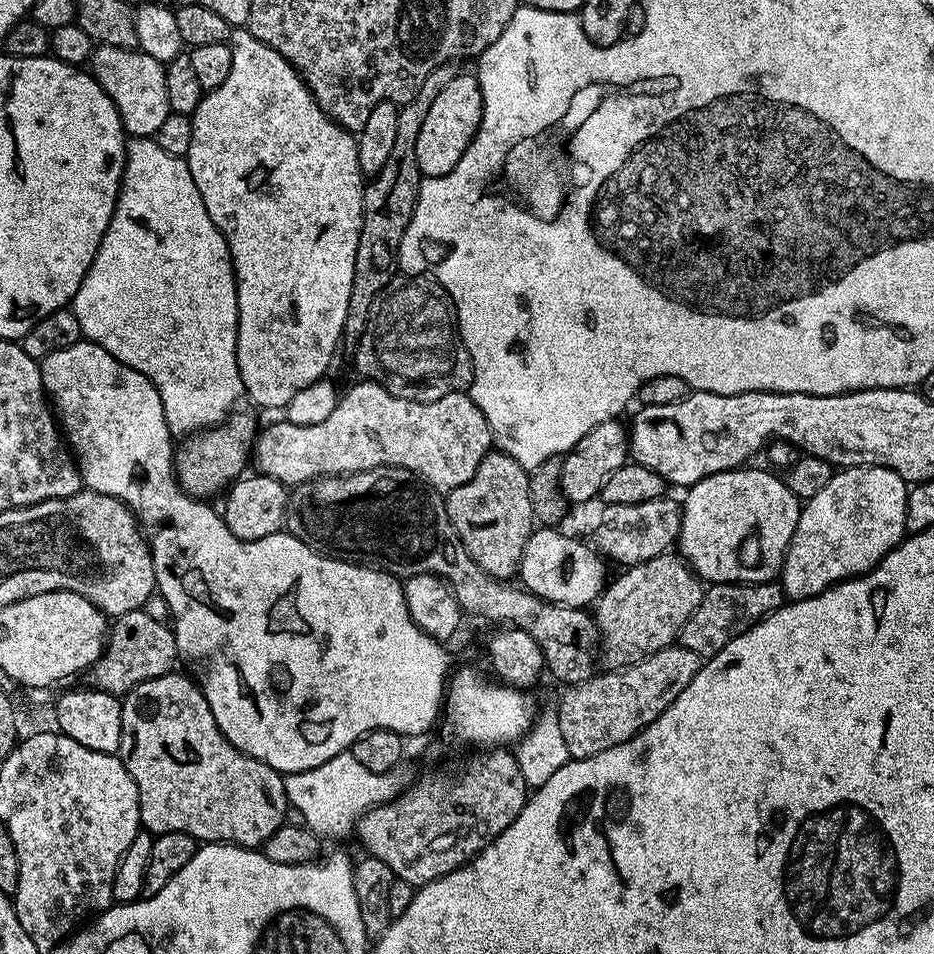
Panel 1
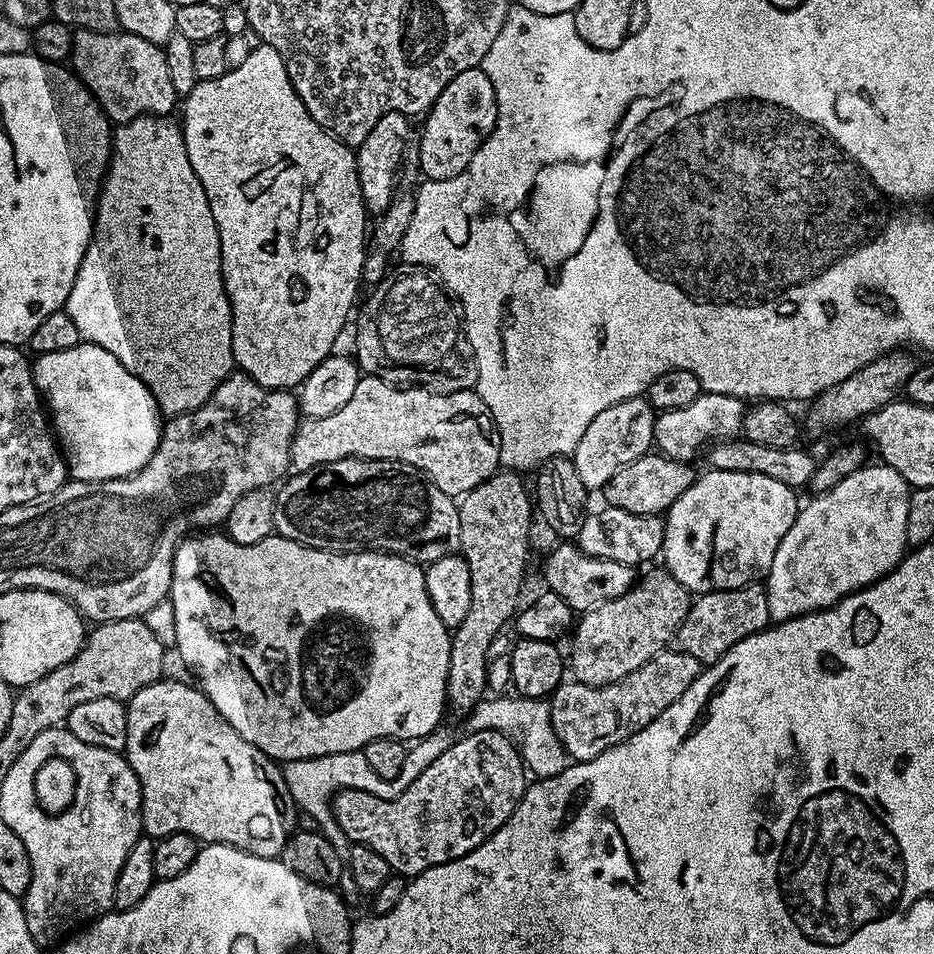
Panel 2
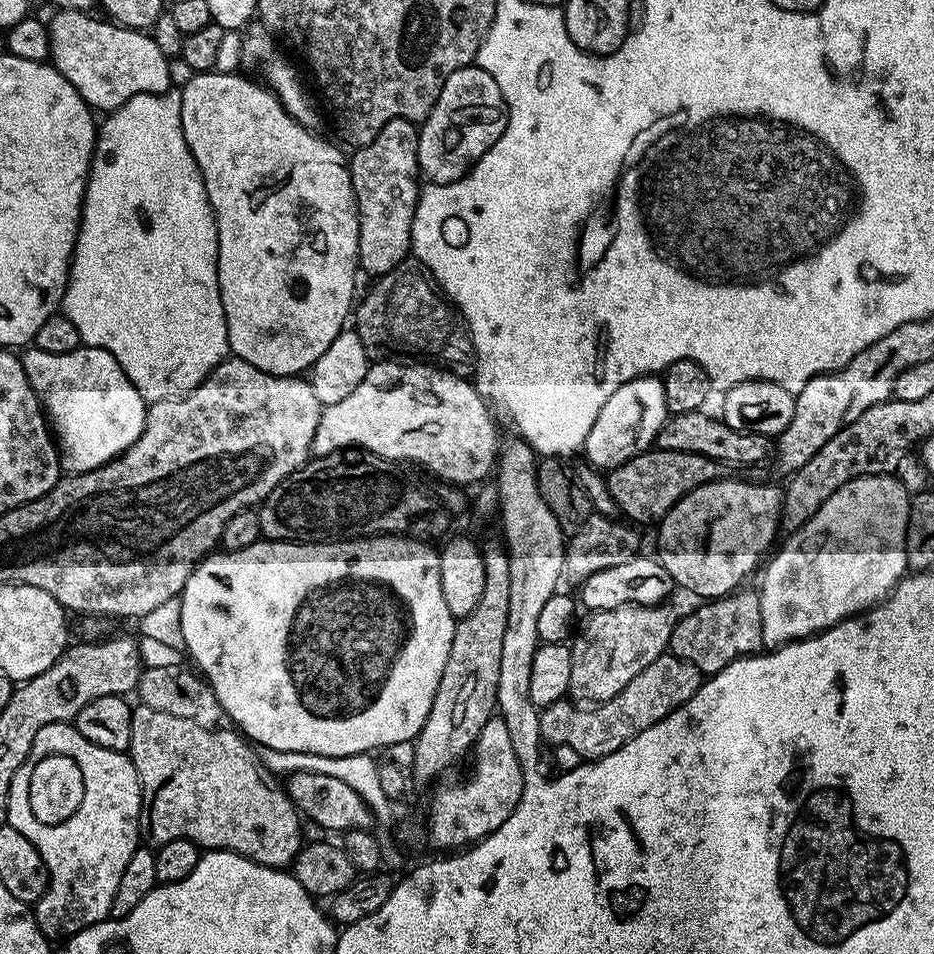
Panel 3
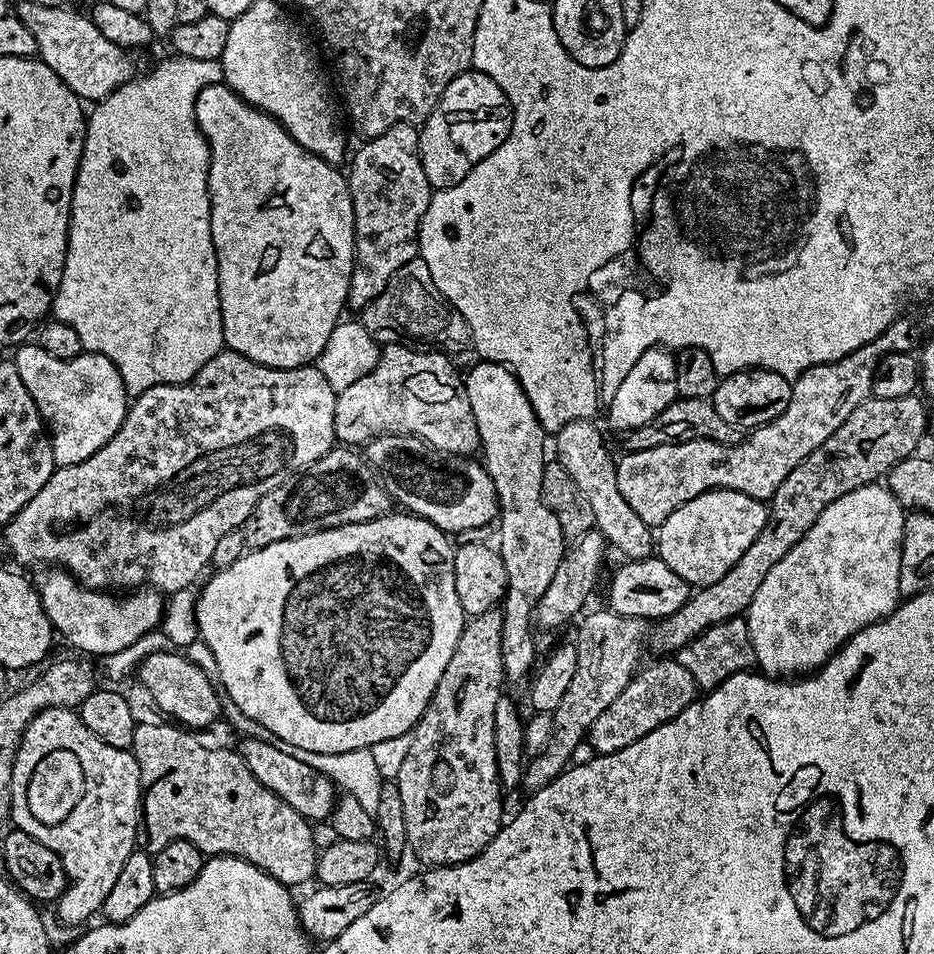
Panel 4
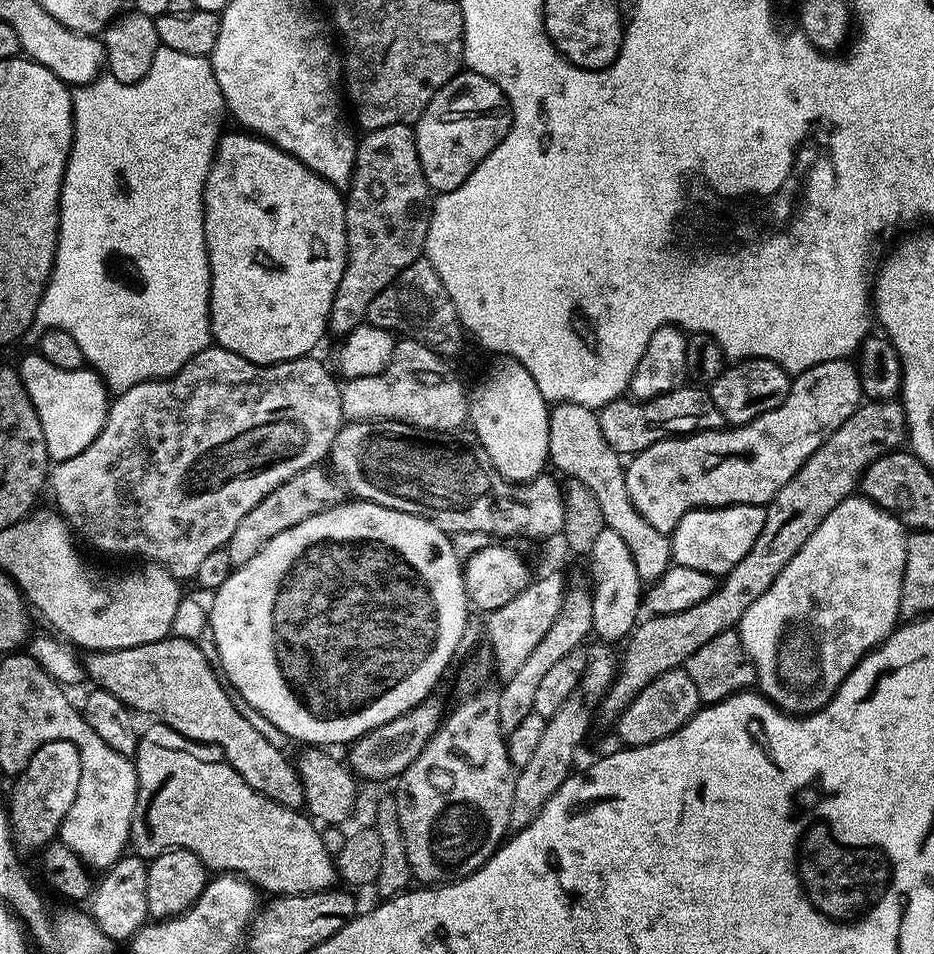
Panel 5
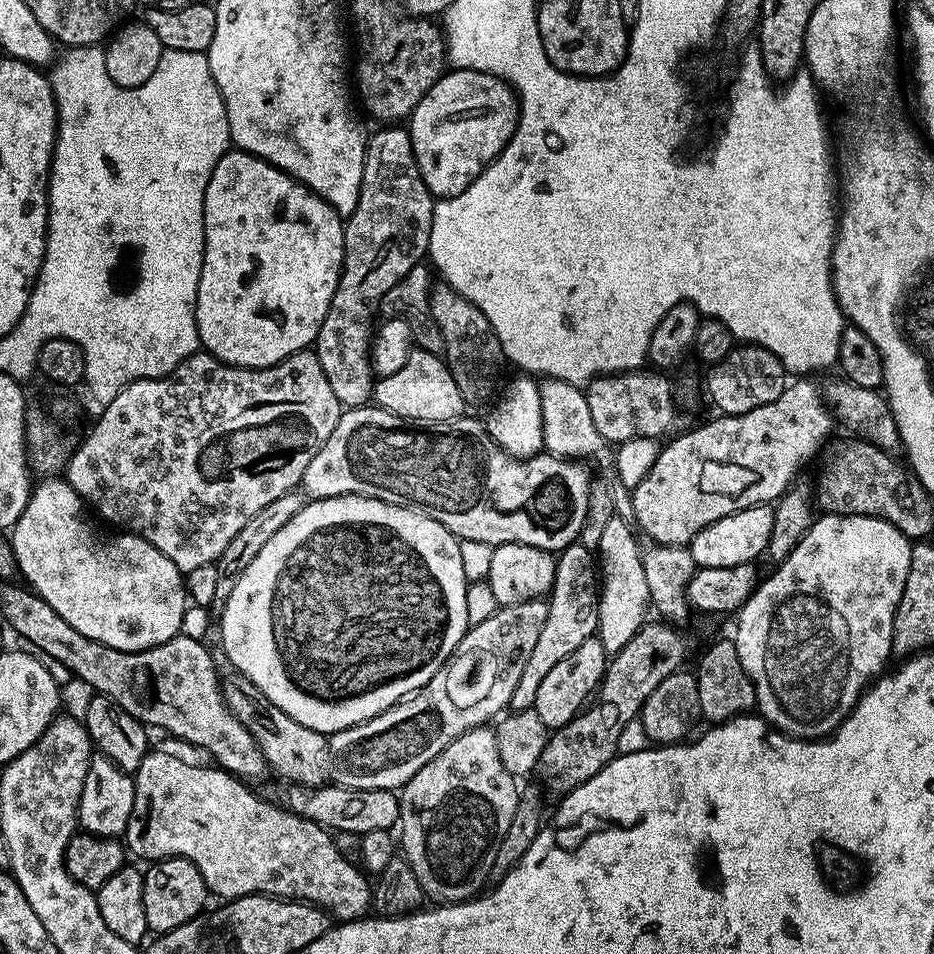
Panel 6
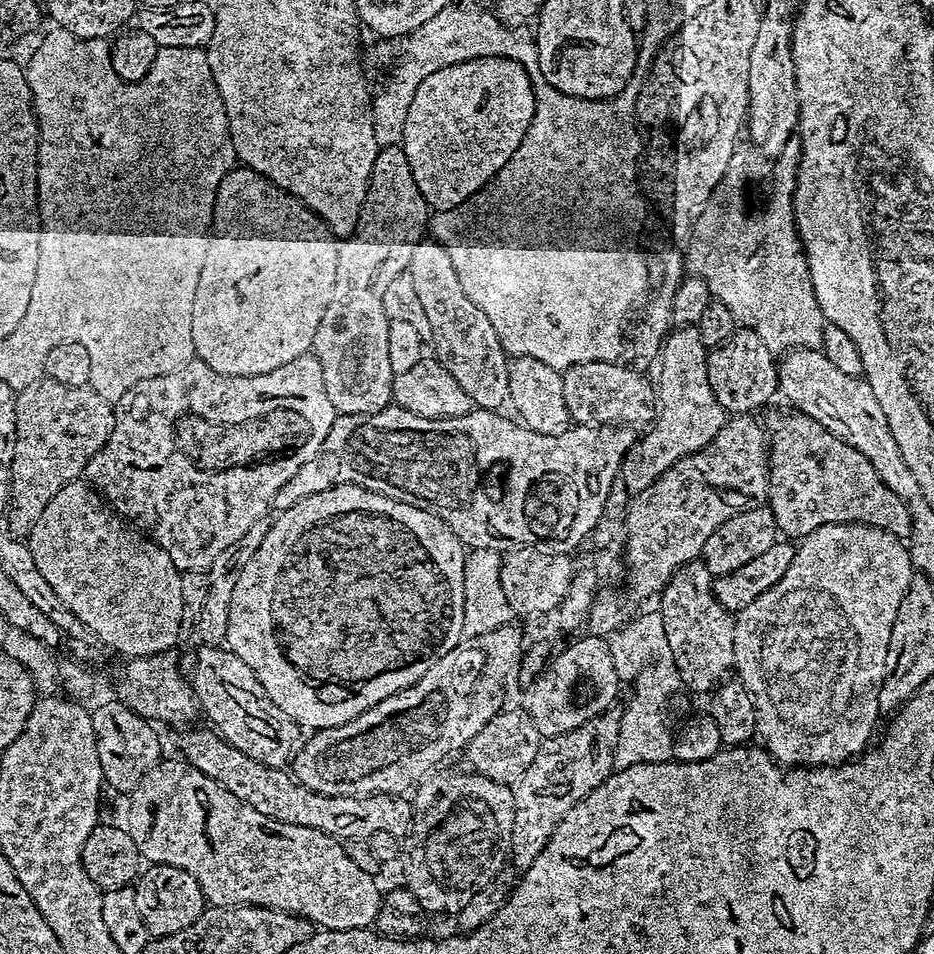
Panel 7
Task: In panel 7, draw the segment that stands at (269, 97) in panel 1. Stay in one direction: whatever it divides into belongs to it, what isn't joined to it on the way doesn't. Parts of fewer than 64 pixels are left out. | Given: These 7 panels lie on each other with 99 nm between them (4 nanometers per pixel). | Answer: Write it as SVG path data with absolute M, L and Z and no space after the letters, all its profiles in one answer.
M243 166L231 168L222 178L216 191L212 226L206 246L206 262L202 262L202 275L198 277L198 291L194 293L192 333L196 351L195 359L206 362L206 366L210 366L210 370L218 370L218 374L257 376L258 374L270 374L270 370L278 370L278 366L286 366L286 362L294 362L294 358L312 352L314 334L318 334L318 325L322 323L322 314L326 314L326 306L330 303L330 294L334 291L334 277L338 275L339 249L337 237L333 236L332 231L326 226L326 222L322 222L322 218L318 218L318 214L310 211L301 200L294 198L286 190L282 190L252 168Z

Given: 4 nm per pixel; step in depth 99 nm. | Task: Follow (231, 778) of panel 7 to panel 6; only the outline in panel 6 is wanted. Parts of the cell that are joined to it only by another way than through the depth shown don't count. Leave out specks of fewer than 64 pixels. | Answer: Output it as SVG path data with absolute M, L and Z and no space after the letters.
M323 784L315 788L292 786L288 790L284 804L289 812L314 821L332 832L340 831L361 836L373 830L391 831L400 818L399 797L391 789L358 791L344 789L337 784Z

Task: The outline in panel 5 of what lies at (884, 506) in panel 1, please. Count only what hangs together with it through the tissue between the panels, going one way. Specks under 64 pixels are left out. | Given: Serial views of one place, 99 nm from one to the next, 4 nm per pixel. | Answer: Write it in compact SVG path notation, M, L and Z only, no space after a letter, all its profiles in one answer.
M863 494L845 496L841 504L834 506L834 510L830 510L830 514L826 514L826 518L814 530L814 534L810 534L810 538L806 538L806 542L800 547L798 554L794 554L794 558L790 558L790 562L778 574L778 578L774 578L772 585L748 607L746 614L742 614L738 625L740 645L744 647L744 653L748 655L748 659L756 668L756 684L759 691L767 696L777 708L783 708L789 714L804 714L813 706L823 705L826 698L839 688L850 669L859 662L860 657L872 651L877 644L882 643L892 629L897 627L902 616L900 591L904 577L907 541L906 529L897 516L893 516L884 508L879 508L873 500Z

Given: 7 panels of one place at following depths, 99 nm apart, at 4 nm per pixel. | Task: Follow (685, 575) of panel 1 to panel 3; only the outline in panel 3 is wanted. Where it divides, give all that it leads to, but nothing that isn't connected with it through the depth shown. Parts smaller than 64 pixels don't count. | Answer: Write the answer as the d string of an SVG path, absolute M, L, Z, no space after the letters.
M667 603L663 604L627 604L614 610L598 610L588 612L585 620L579 621L574 635L570 640L572 657L570 658L570 684L568 691L571 699L576 702L599 702L614 698L622 686L626 686L638 674L638 670L646 670L654 658L668 652L668 643L672 627L676 625L677 617L672 616Z

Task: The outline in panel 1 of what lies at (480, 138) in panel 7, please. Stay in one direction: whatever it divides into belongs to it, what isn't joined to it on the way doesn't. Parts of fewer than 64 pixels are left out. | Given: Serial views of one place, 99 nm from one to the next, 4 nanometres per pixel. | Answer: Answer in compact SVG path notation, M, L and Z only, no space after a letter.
M458 74L442 89L442 94L434 98L434 106L430 106L430 114L426 114L426 122L422 122L422 134L418 134L416 153L421 177L445 176L458 166L458 158L466 154L466 146L470 146L482 122L483 109L482 90L475 75Z

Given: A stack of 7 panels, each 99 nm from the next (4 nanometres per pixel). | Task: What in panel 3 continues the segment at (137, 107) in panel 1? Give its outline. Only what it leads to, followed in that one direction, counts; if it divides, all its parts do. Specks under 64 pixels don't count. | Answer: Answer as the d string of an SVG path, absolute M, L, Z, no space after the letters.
M72 9L55 14L53 20L47 21L50 63L97 113L107 114L121 108L130 98L143 92L158 94L173 87L169 57L158 50L158 42L154 42L147 31L123 28L107 19L95 20L88 12Z

